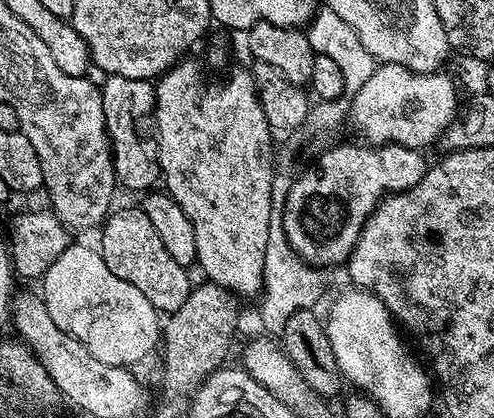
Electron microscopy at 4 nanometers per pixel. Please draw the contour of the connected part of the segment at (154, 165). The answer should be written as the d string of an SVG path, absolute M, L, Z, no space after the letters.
M107 75L100 86L104 119L108 129L108 140L112 143L112 163L117 183L128 190L148 192L161 181L160 164L153 151L144 147L140 134L136 131L136 121L153 113L156 105L156 92L153 83L148 80L130 80L126 76Z

